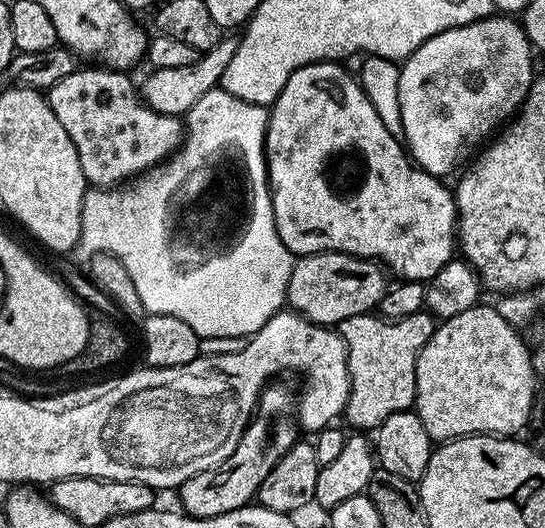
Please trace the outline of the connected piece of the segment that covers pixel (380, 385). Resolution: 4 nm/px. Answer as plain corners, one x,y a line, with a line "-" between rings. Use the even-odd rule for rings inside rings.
376,313
351,316
339,323
341,339
349,353
349,402
344,417
357,432
373,432
395,412
410,409
417,400
417,361
419,352
431,340
435,329
432,314
390,320

